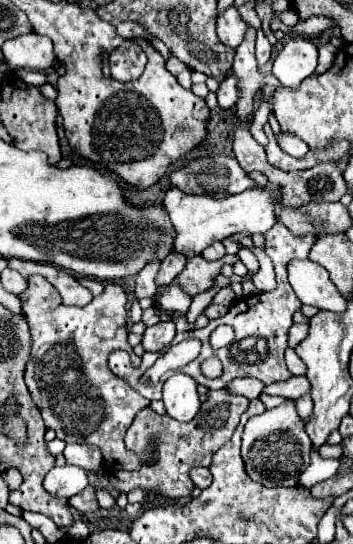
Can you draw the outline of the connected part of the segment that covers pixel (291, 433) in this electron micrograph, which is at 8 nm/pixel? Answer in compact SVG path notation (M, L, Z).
M286 400L284 404L246 422L242 432L242 458L248 476L268 488L298 484L300 474L310 464L310 438L304 430L302 418L296 412L294 400Z

